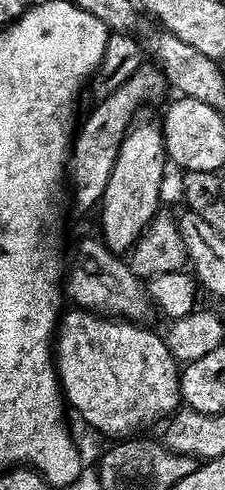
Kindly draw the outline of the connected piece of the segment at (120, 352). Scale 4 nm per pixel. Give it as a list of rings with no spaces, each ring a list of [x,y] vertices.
[[[75,310],[76,312],[65,311],[58,321],[58,327],[54,337],[54,363],[56,365],[56,375],[60,381],[62,395],[72,408],[89,424],[92,428],[97,428],[100,432],[105,432],[112,438],[124,438],[129,434],[136,434],[139,428],[144,428],[147,424],[152,424],[155,420],[163,421],[181,407],[180,399],[180,372],[178,362],[172,356],[172,351],[168,349],[167,339],[156,332],[151,332],[148,328],[140,328],[139,323],[129,322],[123,318],[105,318],[103,315],[89,312],[87,310]]]

